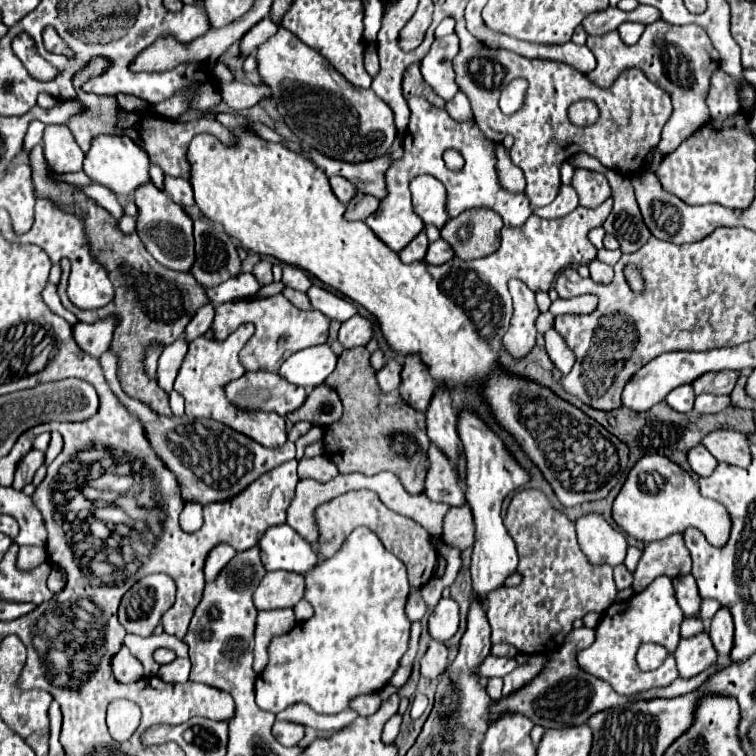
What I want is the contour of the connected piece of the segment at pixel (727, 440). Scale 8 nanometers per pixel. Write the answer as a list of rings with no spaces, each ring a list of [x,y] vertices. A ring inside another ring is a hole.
[[[715,431],[703,439],[703,445],[709,453],[725,463],[747,467],[751,463],[749,437],[741,431]]]

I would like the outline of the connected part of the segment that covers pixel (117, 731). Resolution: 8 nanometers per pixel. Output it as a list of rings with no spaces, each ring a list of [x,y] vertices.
[[[111,701],[107,709],[107,727],[117,743],[127,741],[140,724],[140,710],[135,710],[131,701]]]

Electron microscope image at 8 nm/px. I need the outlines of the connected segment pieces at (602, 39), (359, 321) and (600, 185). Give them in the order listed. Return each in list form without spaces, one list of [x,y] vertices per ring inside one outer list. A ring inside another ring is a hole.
[[[655,21],[645,27],[645,33],[635,45],[625,45],[617,31],[609,31],[605,35],[589,35],[587,47],[597,59],[597,67],[587,73],[591,83],[599,87],[609,87],[615,77],[619,77],[619,73],[625,69],[623,65],[649,65],[649,81],[671,95],[671,119],[663,127],[661,141],[657,145],[657,151],[661,155],[669,155],[671,151],[675,151],[683,139],[687,139],[709,121],[709,109],[705,99],[709,93],[711,75],[719,67],[719,53],[701,25],[673,27],[665,21]]]
[[[361,315],[351,317],[339,329],[339,341],[347,349],[367,345],[371,341],[371,337],[373,337],[373,323]]]
[[[577,169],[573,175],[573,189],[579,195],[579,205],[595,209],[603,201],[611,197],[611,187],[607,183],[605,175],[587,171],[587,169]]]

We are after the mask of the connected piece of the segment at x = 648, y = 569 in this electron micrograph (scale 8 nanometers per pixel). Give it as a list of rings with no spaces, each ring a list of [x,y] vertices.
[[[675,533],[661,541],[647,543],[643,549],[643,557],[633,573],[633,591],[641,593],[647,589],[657,577],[681,577],[691,573],[691,557],[689,549],[685,547],[683,535]]]

